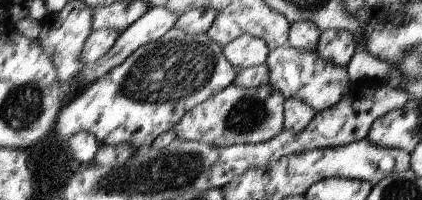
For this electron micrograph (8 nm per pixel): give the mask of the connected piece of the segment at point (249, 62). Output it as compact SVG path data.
M247 34L238 37L222 49L227 61L238 71L263 65L270 51L262 39Z

